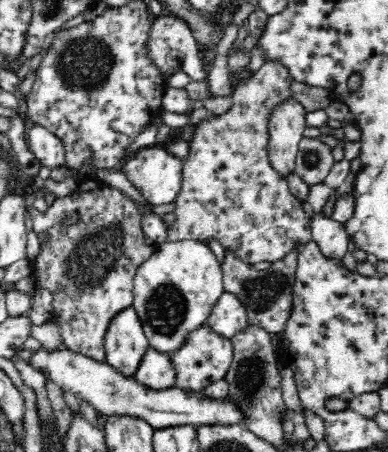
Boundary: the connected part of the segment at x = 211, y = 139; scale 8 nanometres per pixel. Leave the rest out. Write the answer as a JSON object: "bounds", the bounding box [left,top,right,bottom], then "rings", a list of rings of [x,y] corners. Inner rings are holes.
{"bounds":[168,59,312,264],"rings":[[[265,59],[261,68],[248,80],[244,80],[231,93],[232,108],[226,114],[207,117],[186,131],[190,142],[190,154],[182,160],[183,184],[178,198],[174,222],[168,226],[168,239],[218,240],[222,246],[232,251],[242,260],[256,264],[281,260],[292,250],[297,250],[312,241],[311,218],[306,216],[302,202],[289,189],[286,179],[270,166],[268,158],[268,126],[272,110],[282,102],[293,100],[292,84],[294,77],[290,67],[280,59]]]}

